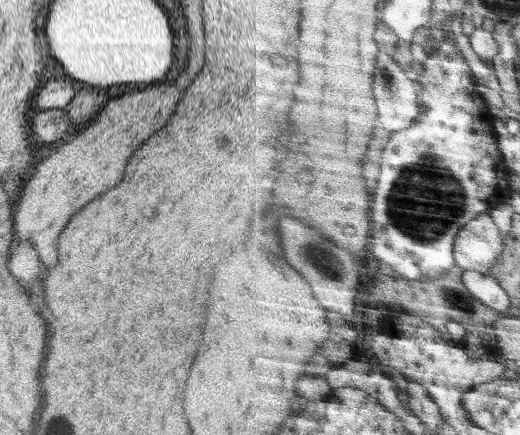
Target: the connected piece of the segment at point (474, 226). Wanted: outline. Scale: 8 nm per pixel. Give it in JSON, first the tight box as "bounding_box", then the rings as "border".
{"bounding_box":[456,212,504,273],"border":[[[491,212],[480,214],[457,235],[456,261],[465,271],[487,273],[504,253],[504,233]]]}

